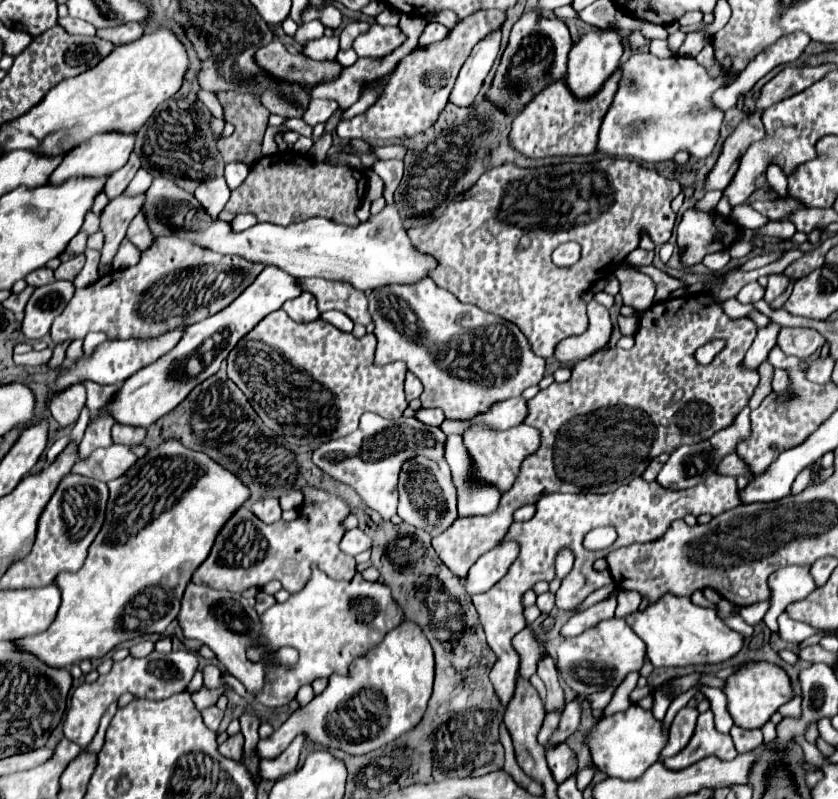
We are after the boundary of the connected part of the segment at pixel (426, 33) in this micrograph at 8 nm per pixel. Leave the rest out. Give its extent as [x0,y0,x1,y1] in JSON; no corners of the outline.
[419,22,447,46]

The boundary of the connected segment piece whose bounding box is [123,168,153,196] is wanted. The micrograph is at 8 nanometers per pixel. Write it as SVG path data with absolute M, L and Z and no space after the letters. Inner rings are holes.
M139 168L137 174L135 174L135 178L129 182L129 188L125 188L123 194L125 194L125 196L137 196L137 194L143 194L143 192L149 188L151 180L153 180L153 174L151 174L149 170L145 170L145 168Z

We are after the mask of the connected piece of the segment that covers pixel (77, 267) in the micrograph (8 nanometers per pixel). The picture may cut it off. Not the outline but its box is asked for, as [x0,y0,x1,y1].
[55,254,85,280]

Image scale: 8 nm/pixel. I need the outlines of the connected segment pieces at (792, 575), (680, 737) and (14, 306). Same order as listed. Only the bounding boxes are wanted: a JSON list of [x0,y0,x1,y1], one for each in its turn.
[[763,566,815,632],[663,706,699,758],[3,286,33,314]]

